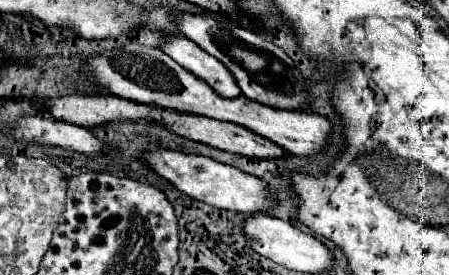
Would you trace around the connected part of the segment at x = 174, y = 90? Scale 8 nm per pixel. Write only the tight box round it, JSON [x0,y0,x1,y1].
[87,43,333,157]

